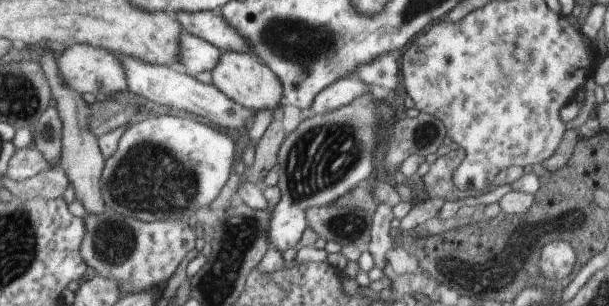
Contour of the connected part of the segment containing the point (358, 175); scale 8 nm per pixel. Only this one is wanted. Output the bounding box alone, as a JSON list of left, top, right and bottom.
[267,95,394,252]

